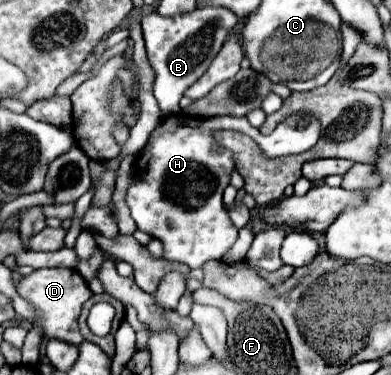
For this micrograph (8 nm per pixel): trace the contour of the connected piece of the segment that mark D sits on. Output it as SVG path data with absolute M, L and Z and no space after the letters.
M35 269L29 277L23 277L21 283L17 285L17 293L29 301L33 305L33 309L37 311L37 327L43 329L43 337L47 339L65 339L65 343L73 343L73 345L81 345L85 339L77 327L77 317L81 313L81 305L93 295L87 281L75 271L75 269Z

